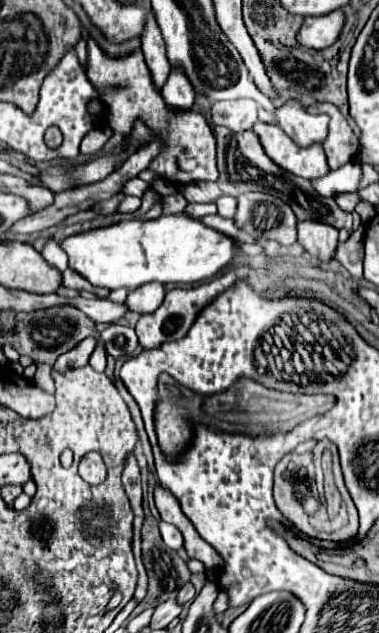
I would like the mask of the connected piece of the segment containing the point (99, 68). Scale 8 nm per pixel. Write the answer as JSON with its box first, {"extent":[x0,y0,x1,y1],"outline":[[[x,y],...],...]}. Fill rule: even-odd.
{"extent":[86,37,218,185],"outline":[[[90,37],[88,39],[88,59],[86,59],[86,73],[90,81],[96,81],[100,89],[108,87],[104,93],[104,105],[108,111],[108,121],[112,131],[120,135],[130,135],[134,123],[140,119],[152,133],[152,141],[158,139],[162,143],[160,153],[150,161],[150,171],[158,173],[160,179],[172,185],[188,185],[198,181],[218,181],[216,169],[216,143],[210,125],[206,123],[204,115],[194,109],[170,109],[156,89],[150,69],[140,59],[140,63],[132,63],[132,53],[124,57],[110,57],[100,49],[100,45]],[[112,85],[120,85],[120,89],[112,89]]]}

